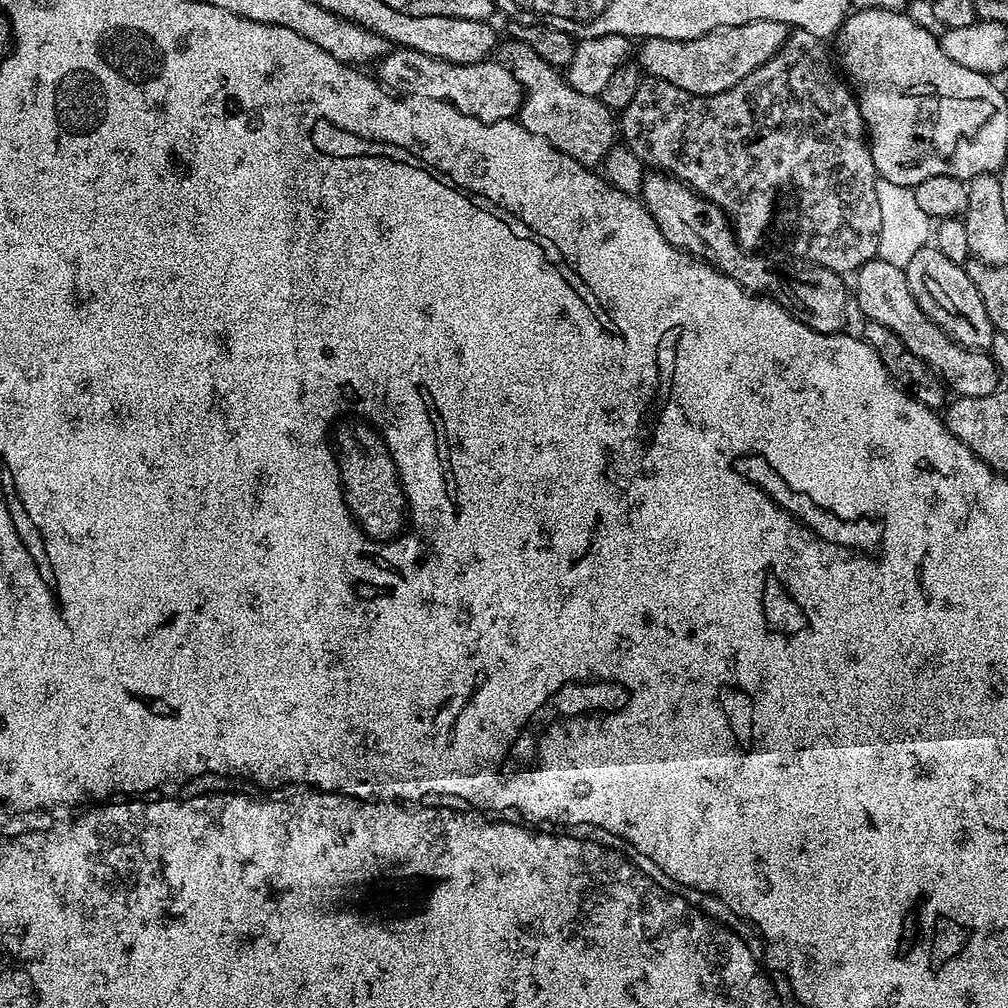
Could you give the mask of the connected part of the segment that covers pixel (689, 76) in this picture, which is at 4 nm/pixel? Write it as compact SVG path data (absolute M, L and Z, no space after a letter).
M759 20L742 26L719 28L693 40L644 38L638 44L638 63L648 76L670 82L670 86L678 86L678 90L695 96L713 96L738 86L746 74L774 58L774 54L778 54L780 47L788 41L789 31L788 25L782 22Z

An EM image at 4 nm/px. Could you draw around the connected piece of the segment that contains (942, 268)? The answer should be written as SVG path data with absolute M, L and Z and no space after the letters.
M926 246L918 250L914 258L910 258L908 267L904 269L904 276L908 279L908 285L918 306L922 306L926 315L950 339L964 348L988 349L994 329L986 316L981 295L975 289L974 282L967 276L965 265L955 264L935 246Z

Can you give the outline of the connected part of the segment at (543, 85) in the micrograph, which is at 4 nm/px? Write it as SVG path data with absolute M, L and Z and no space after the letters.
M509 38L505 44L503 41L499 45L498 52L505 56L501 57L524 90L518 123L530 130L530 134L546 138L550 146L562 150L562 154L574 158L582 166L595 169L603 165L610 150L618 144L618 120L612 109L603 104L599 96L578 94L578 90L574 90L574 86L570 86L557 69L538 58L538 54L530 46L526 46L526 42Z

